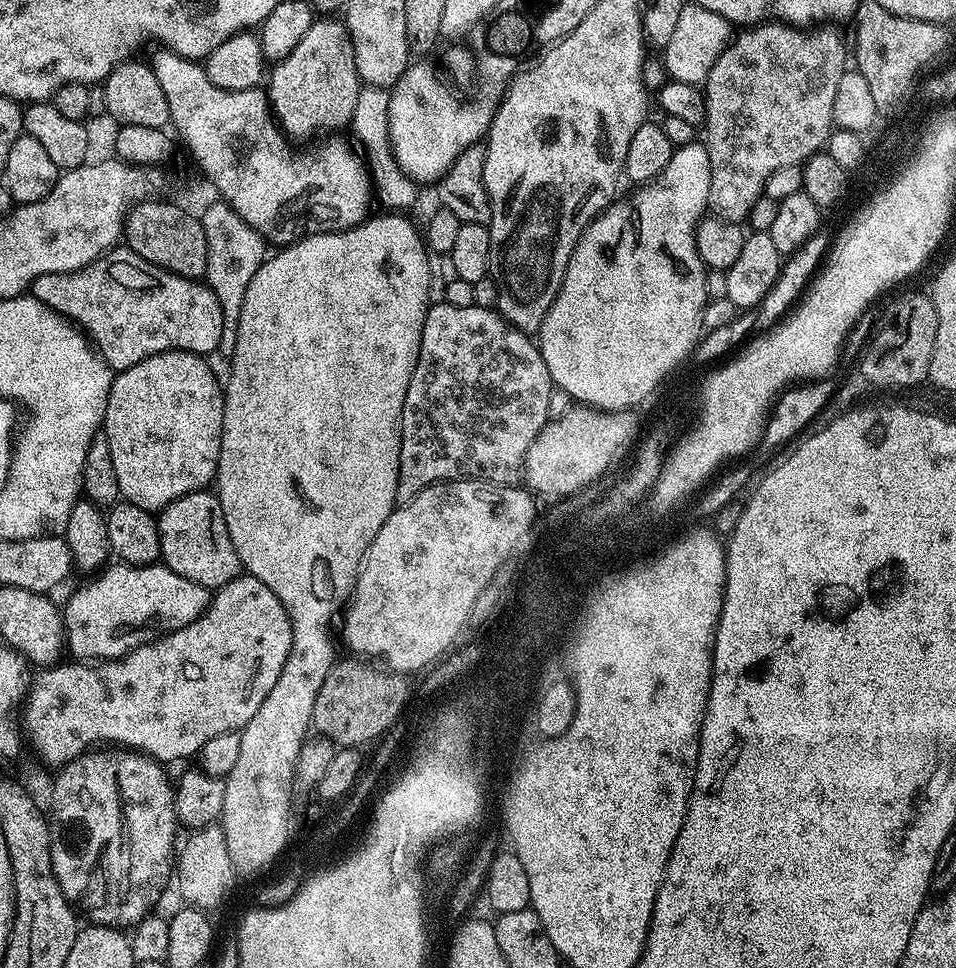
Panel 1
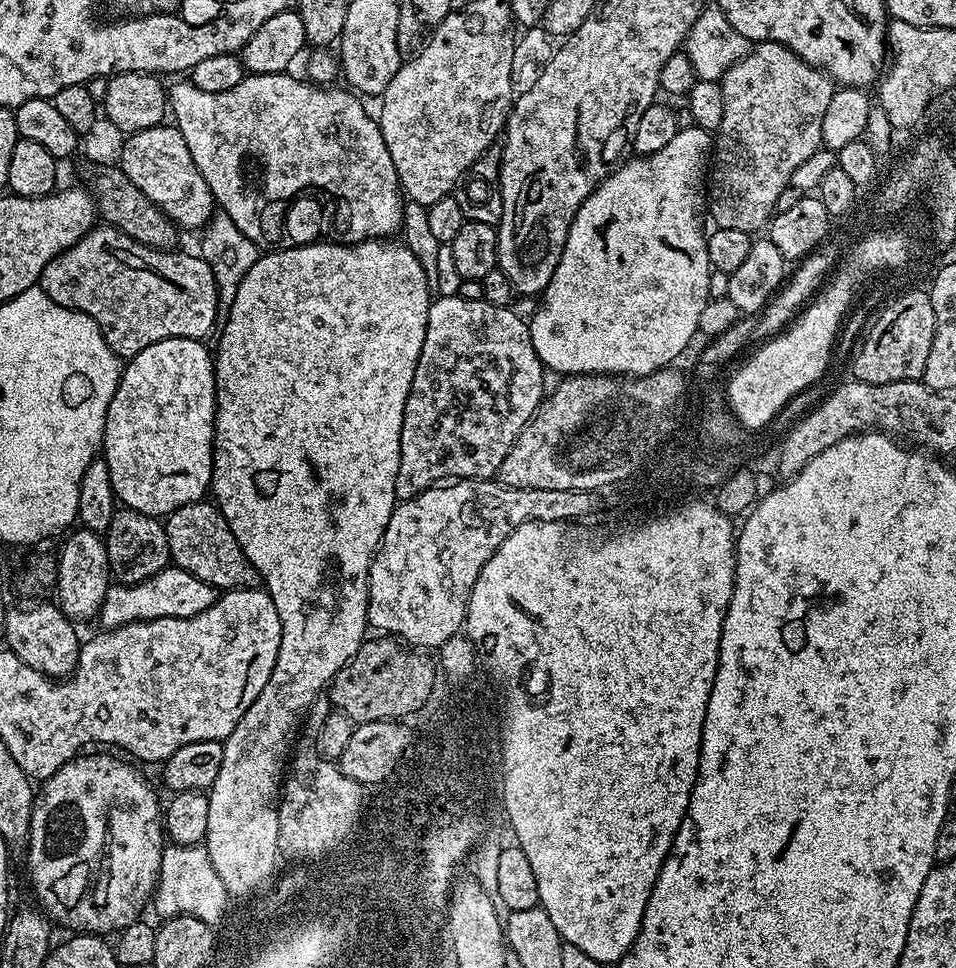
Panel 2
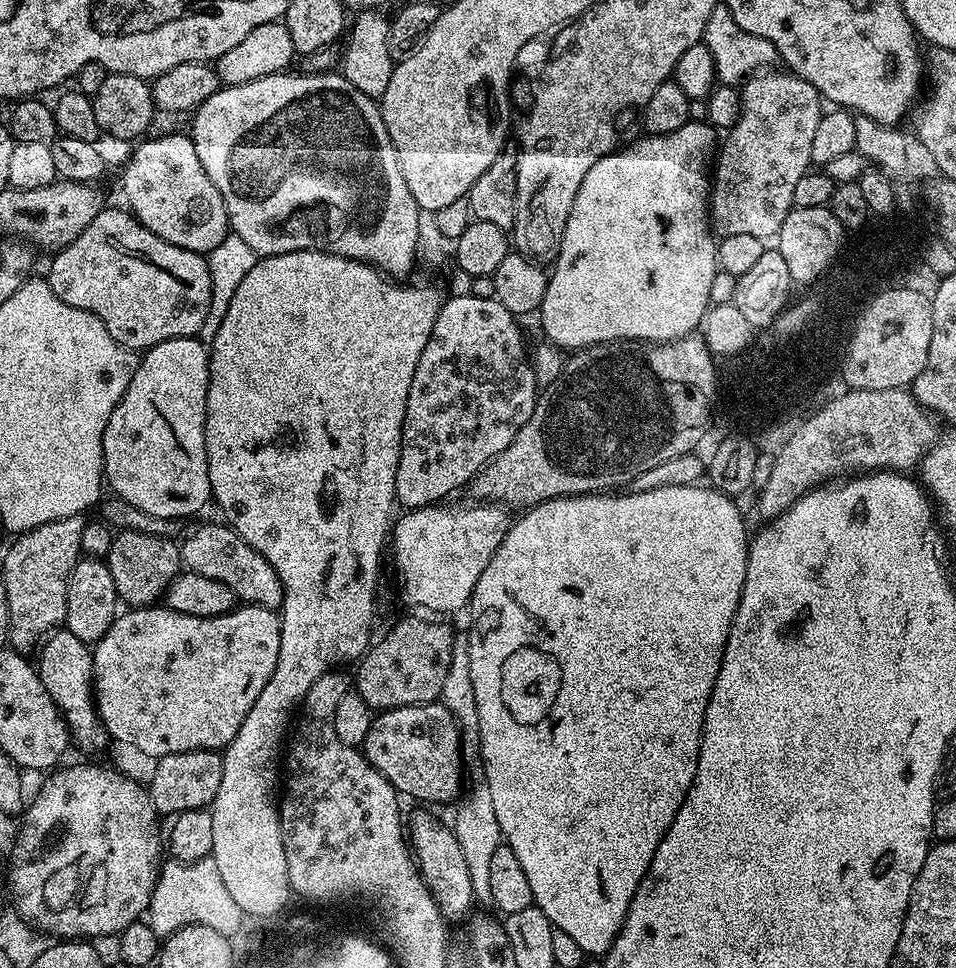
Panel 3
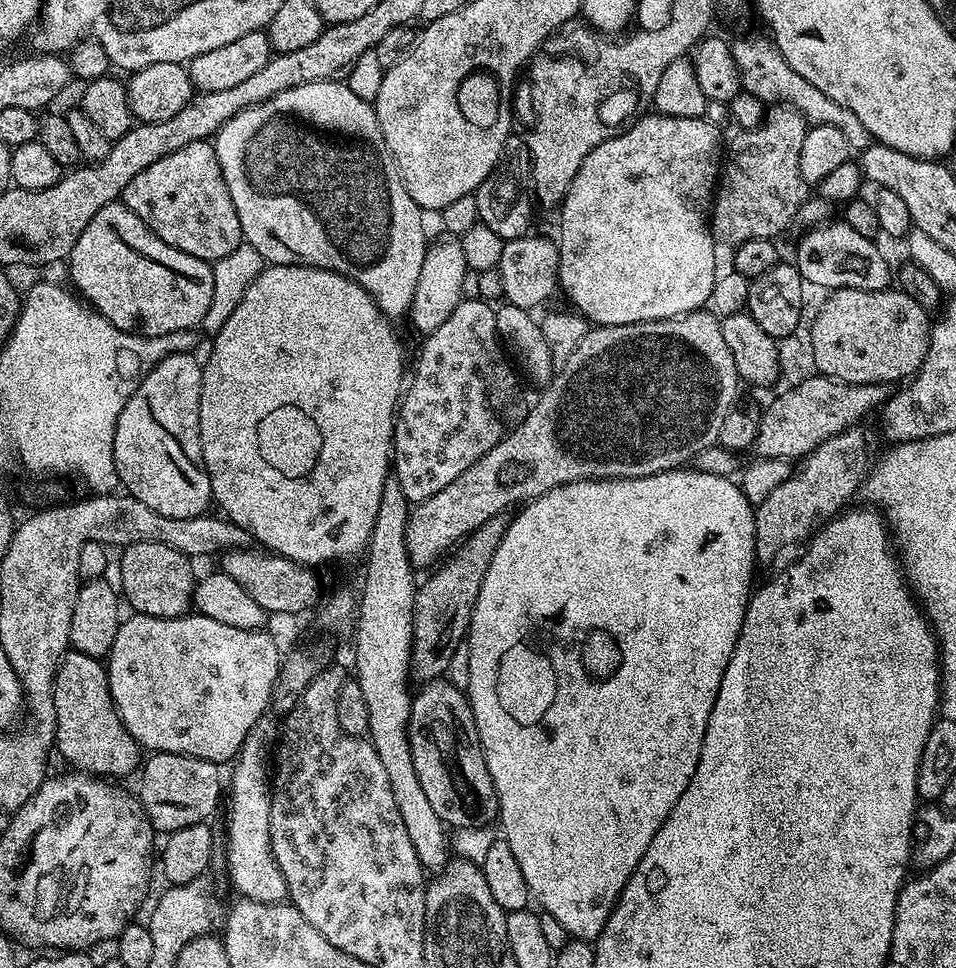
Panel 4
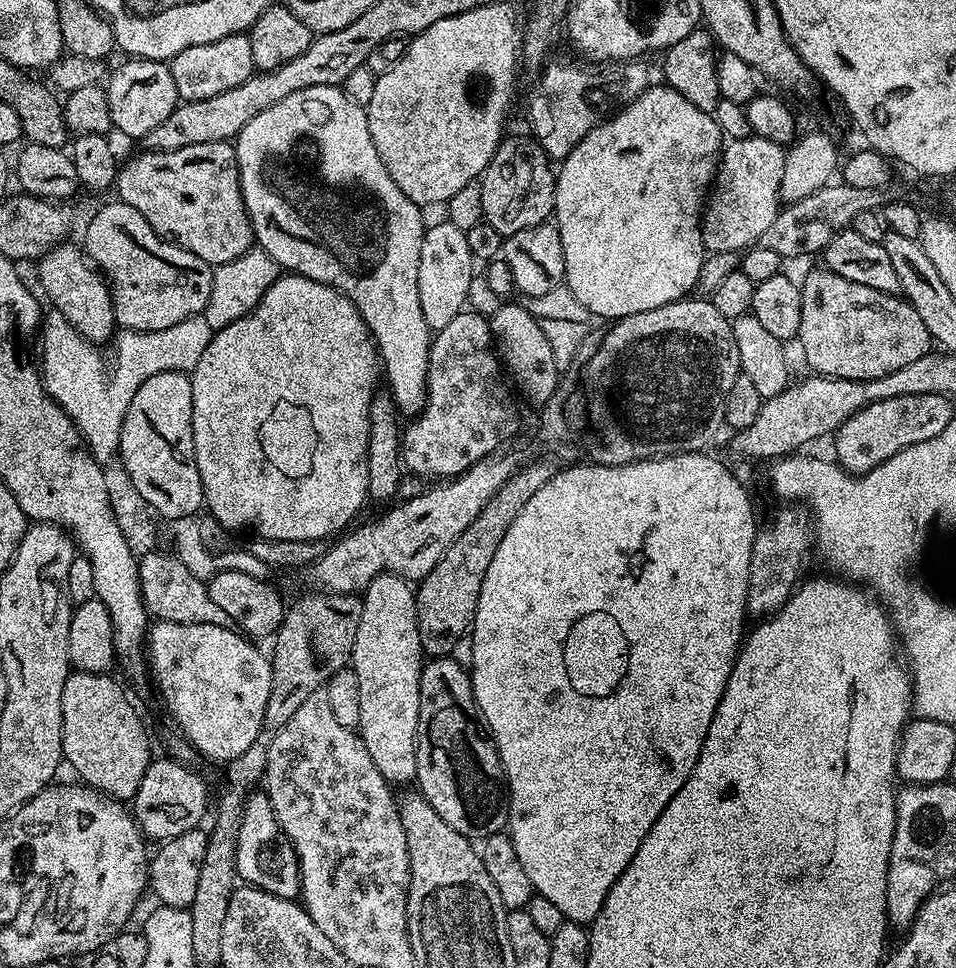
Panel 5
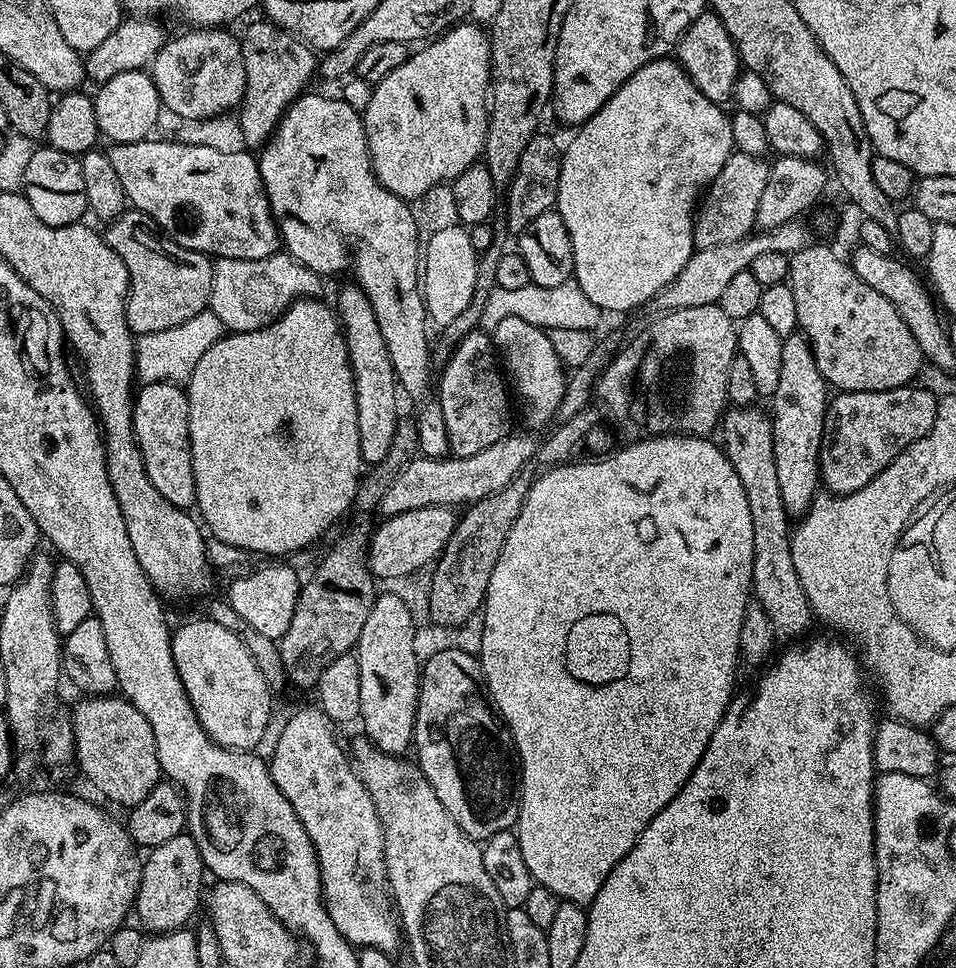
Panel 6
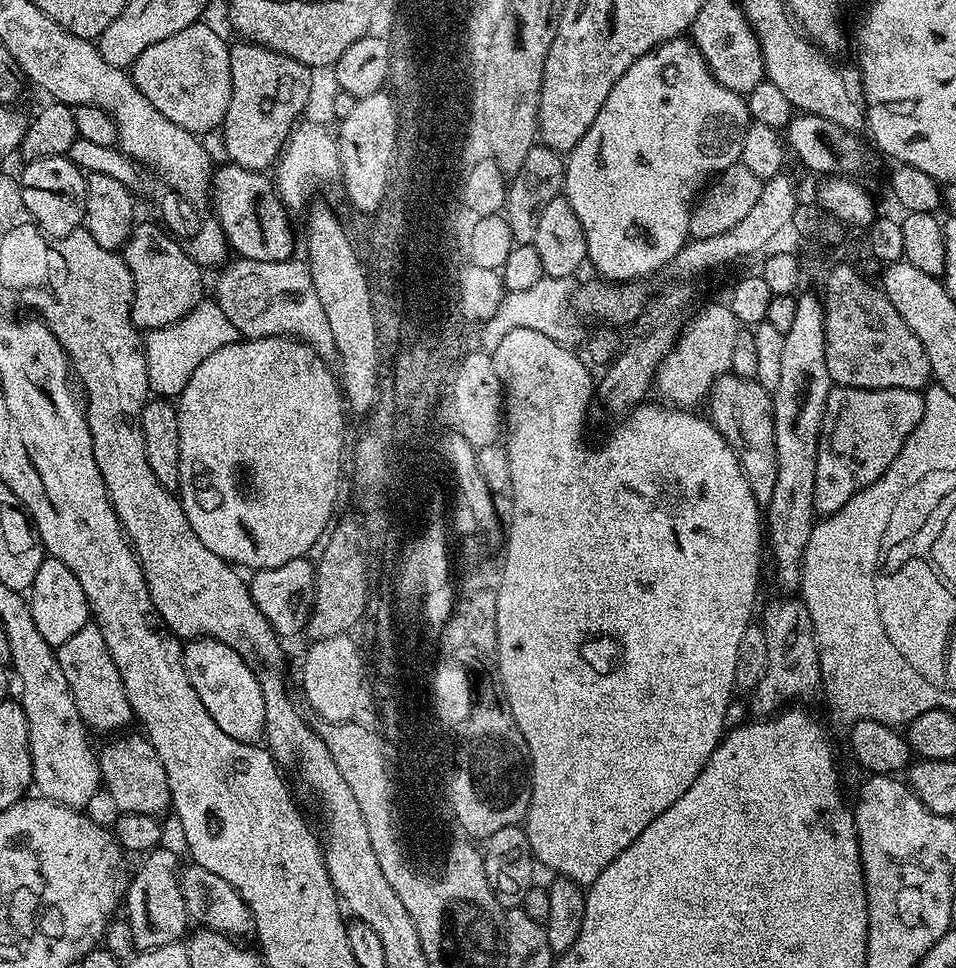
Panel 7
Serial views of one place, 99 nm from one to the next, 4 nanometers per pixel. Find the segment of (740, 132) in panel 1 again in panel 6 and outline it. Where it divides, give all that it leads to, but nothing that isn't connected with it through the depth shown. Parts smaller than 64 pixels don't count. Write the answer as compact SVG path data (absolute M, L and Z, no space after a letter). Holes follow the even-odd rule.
M738 151L725 159L718 178L714 178L703 193L692 221L692 242L697 249L738 242L756 228L758 204L766 191L769 167L767 159Z

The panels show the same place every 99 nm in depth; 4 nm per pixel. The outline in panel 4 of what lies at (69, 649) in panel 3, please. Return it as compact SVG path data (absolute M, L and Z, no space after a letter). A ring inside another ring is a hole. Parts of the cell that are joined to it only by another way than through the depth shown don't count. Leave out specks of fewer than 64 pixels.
M75 650L61 656L54 678L54 710L54 748L60 751L62 759L72 763L69 765L73 769L101 778L120 778L116 776L128 776L141 767L142 749L116 713L108 685L108 669L97 657Z

